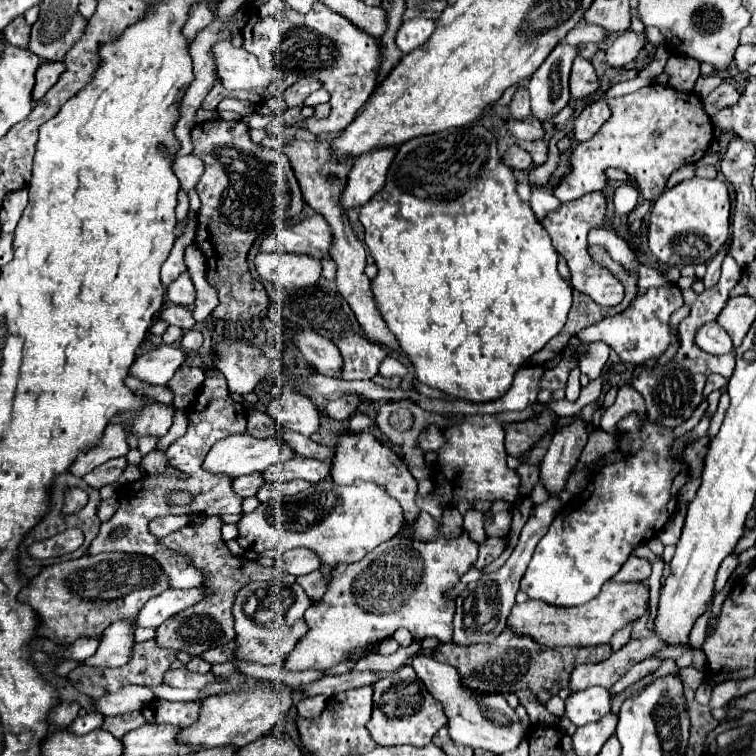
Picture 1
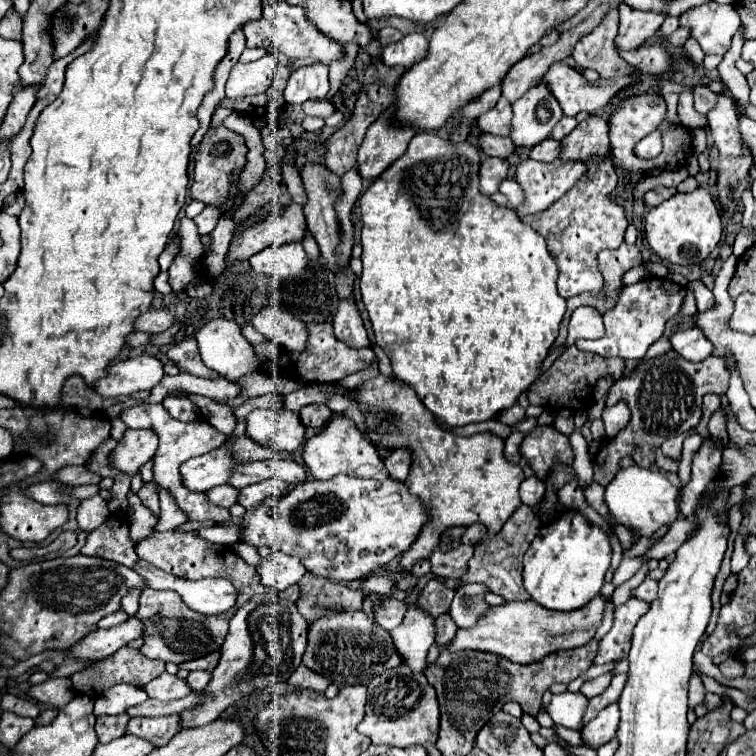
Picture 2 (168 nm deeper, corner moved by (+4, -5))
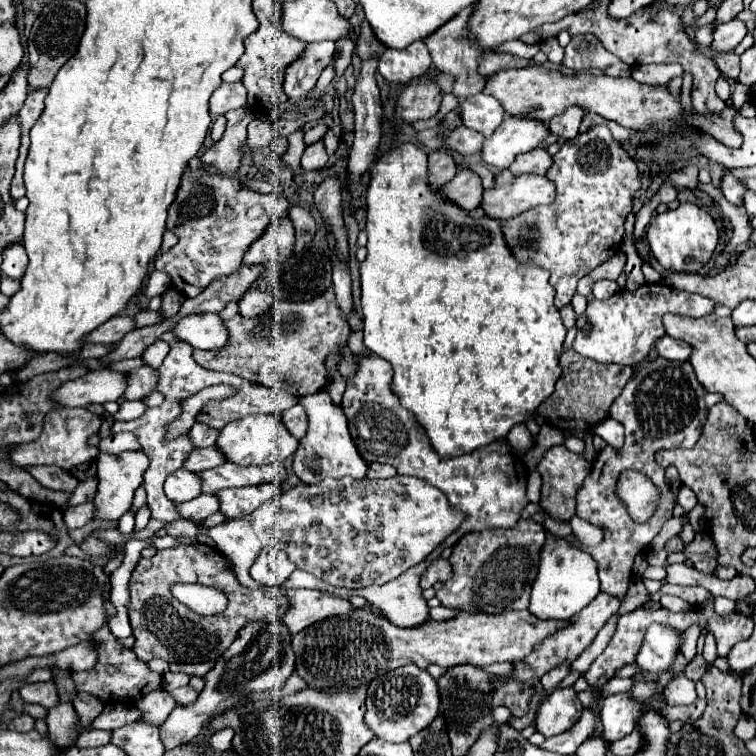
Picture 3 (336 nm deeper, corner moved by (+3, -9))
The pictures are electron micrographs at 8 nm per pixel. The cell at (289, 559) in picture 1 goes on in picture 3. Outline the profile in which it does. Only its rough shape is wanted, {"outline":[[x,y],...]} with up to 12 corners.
{"outline":[[265,547],[249,573],[263,587],[281,587],[297,565]]}

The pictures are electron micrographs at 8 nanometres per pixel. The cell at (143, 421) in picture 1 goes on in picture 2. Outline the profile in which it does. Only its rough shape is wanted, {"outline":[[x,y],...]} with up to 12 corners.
{"outline":[[128,429],[108,461],[134,477],[158,447],[150,429]]}

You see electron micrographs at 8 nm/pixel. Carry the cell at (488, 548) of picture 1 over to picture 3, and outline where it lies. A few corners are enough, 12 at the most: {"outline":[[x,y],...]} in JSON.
{"outline":[[437,559],[423,573],[421,589],[449,581],[451,563]]}

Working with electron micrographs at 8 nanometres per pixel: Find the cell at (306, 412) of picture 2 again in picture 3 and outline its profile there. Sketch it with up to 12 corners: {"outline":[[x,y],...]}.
{"outline":[[301,403],[279,417],[297,439],[307,433],[307,411]]}

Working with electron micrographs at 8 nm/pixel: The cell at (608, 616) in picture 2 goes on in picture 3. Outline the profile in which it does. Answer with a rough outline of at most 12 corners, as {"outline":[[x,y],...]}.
{"outline":[[573,687],[555,689],[541,705],[537,731],[571,729],[583,713]]}

